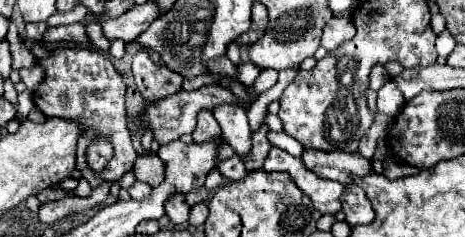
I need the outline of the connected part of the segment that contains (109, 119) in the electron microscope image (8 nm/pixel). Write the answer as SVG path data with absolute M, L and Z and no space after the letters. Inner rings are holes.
M57 49L51 57L37 61L45 69L45 79L33 93L35 107L45 117L61 117L61 119L73 119L83 125L81 139L77 139L77 169L81 171L81 177L89 181L89 185L95 189L103 181L119 181L135 163L137 153L131 145L131 135L127 129L125 119L125 81L123 75L115 69L111 59L99 51L91 49ZM93 131L101 131L105 137L113 141L115 155L107 163L107 167L99 173L93 173L85 163L85 147L95 137Z

